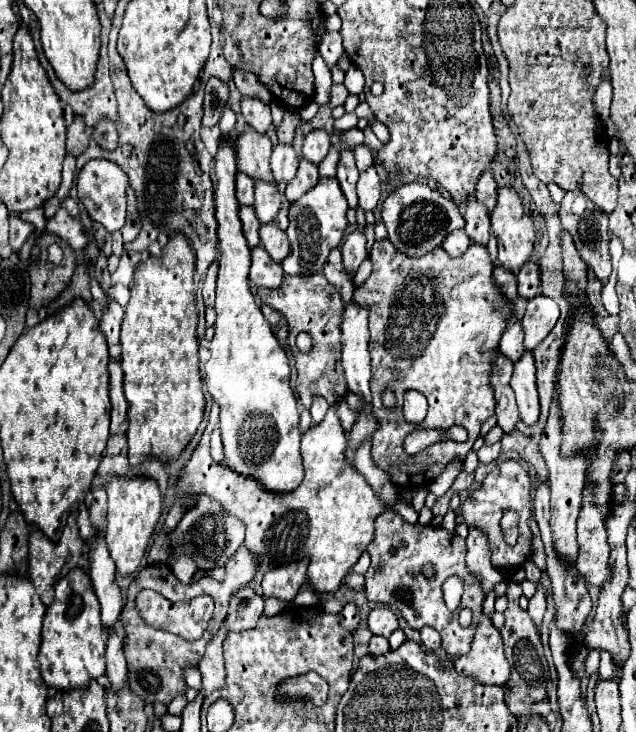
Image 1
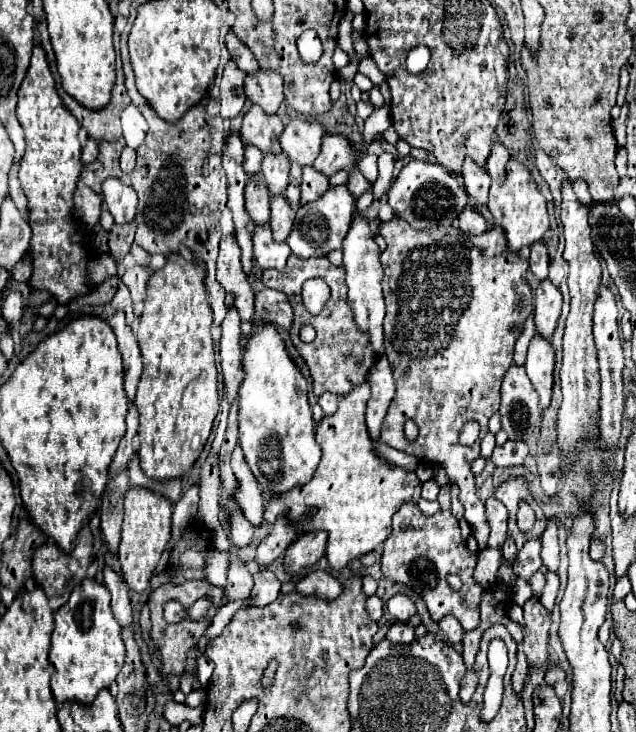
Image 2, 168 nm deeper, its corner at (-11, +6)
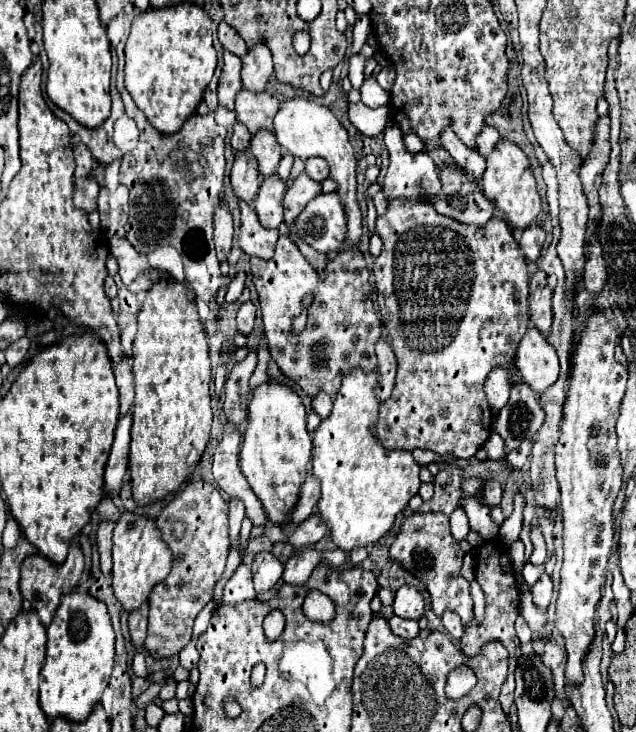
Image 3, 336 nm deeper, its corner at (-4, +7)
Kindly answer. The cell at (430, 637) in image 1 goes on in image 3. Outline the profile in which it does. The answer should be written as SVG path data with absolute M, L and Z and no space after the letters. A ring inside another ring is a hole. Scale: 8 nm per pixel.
M446 611L442 615L442 623L446 627L446 633L452 635L454 639L460 639L462 633L464 633L464 623L460 621L460 617L454 613L454 611Z

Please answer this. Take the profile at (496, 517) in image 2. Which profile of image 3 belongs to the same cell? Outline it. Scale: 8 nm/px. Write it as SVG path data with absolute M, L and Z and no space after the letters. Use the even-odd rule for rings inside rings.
M488 479L484 483L484 499L488 503L492 503L492 505L500 503L500 499L502 499L502 485L496 479Z

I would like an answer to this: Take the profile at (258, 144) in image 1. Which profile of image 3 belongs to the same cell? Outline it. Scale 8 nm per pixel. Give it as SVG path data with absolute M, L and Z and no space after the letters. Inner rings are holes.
M242 89L236 97L238 121L248 125L250 133L256 133L256 129L260 129L260 127L272 129L278 109L280 109L278 97L268 91L252 93L248 89Z

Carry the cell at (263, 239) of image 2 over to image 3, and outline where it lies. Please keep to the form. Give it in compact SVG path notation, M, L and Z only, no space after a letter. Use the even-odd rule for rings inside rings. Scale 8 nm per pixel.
M240 201L240 235L238 235L238 245L240 249L250 255L250 257L260 257L260 259L268 259L274 253L274 245L278 241L278 231L270 231L264 229L254 213L254 209Z

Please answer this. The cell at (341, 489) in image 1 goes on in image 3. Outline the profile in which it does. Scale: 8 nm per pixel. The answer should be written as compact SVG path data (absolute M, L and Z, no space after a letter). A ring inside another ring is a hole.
M354 369L352 373L348 373L346 377L344 377L344 381L342 381L342 387L340 387L340 391L336 393L336 397L334 397L334 409L332 409L332 413L320 423L320 427L316 429L316 433L314 433L314 449L312 449L312 465L314 465L314 477L318 477L320 481L322 481L322 497L320 497L320 503L318 503L318 513L324 517L324 521L326 521L326 525L330 527L330 533L332 533L332 541L342 549L342 551L350 551L352 547L364 547L364 545L368 545L368 543L376 543L382 535L386 535L390 529L392 529L392 525L394 525L394 521L396 521L396 515L398 513L402 513L404 509L406 509L406 505L408 505L408 501L418 493L418 487L420 487L420 465L414 461L414 457L410 455L410 451L388 451L384 445L382 445L382 441L376 437L376 419L378 419L378 407L380 407L380 401L376 399L376 393L374 393L374 389L376 389L376 385L378 385L378 373L376 371L370 371L370 373L366 373L366 371L362 371L362 369Z

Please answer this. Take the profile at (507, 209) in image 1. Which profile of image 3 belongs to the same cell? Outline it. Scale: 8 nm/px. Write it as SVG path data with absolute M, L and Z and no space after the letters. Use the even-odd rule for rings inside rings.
M500 139L496 149L486 157L486 171L482 175L482 187L484 195L494 203L498 211L504 211L504 219L510 227L526 229L530 223L536 221L540 213L540 195L536 191L536 179L532 175L532 167L528 163L528 157L524 151L508 141Z

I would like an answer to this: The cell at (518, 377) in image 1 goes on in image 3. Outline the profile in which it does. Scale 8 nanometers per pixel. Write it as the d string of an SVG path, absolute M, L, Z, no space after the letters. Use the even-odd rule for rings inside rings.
M528 327L518 345L516 365L532 391L544 393L558 379L558 355L536 327Z

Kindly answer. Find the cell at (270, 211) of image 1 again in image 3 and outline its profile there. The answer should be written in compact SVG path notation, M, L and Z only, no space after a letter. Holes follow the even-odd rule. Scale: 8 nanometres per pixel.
M258 129L256 135L252 135L252 141L250 141L250 153L258 161L260 175L268 177L268 175L274 173L274 169L276 169L280 157L282 157L282 147L278 145L274 131Z

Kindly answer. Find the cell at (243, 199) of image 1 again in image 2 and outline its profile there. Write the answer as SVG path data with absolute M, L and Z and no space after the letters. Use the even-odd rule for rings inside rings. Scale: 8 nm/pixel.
M245 146L245 162L243 162L243 168L245 168L247 176L259 174L261 160L263 160L263 154L259 150L255 150L255 146Z

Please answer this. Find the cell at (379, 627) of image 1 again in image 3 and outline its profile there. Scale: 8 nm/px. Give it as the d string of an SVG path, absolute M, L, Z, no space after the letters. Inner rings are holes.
M402 585L396 591L396 599L394 599L394 613L402 619L420 619L424 617L424 597L422 593L412 587L412 585Z

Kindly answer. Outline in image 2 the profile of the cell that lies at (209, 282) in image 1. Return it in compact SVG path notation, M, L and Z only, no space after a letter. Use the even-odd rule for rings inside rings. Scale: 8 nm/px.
M233 236L221 240L221 250L217 258L217 280L225 292L235 296L235 308L241 318L251 316L253 312L253 290L247 282L247 274L241 266L241 250Z

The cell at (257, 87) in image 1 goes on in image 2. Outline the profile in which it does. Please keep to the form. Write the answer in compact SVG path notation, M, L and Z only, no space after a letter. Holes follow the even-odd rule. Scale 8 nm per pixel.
M235 34L227 36L227 50L231 54L231 60L245 72L245 74L257 74L259 72L259 62L257 58L251 54L251 50L247 50L247 46L243 46L239 42L239 38Z

